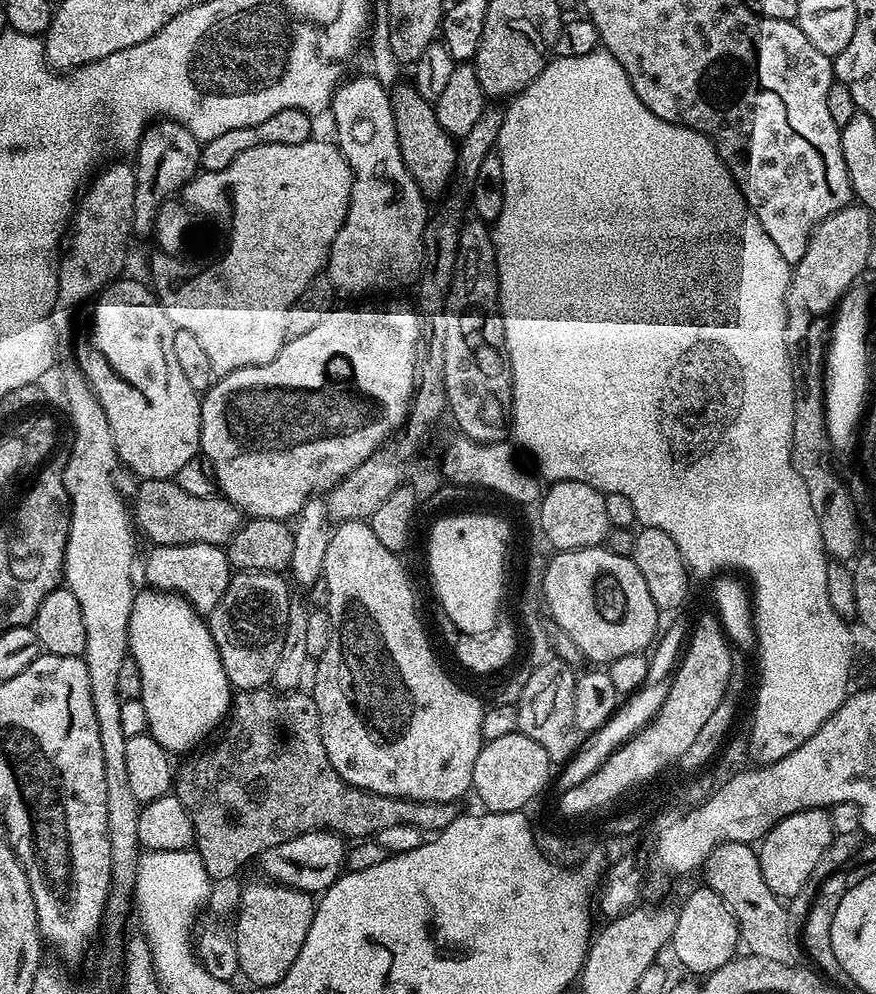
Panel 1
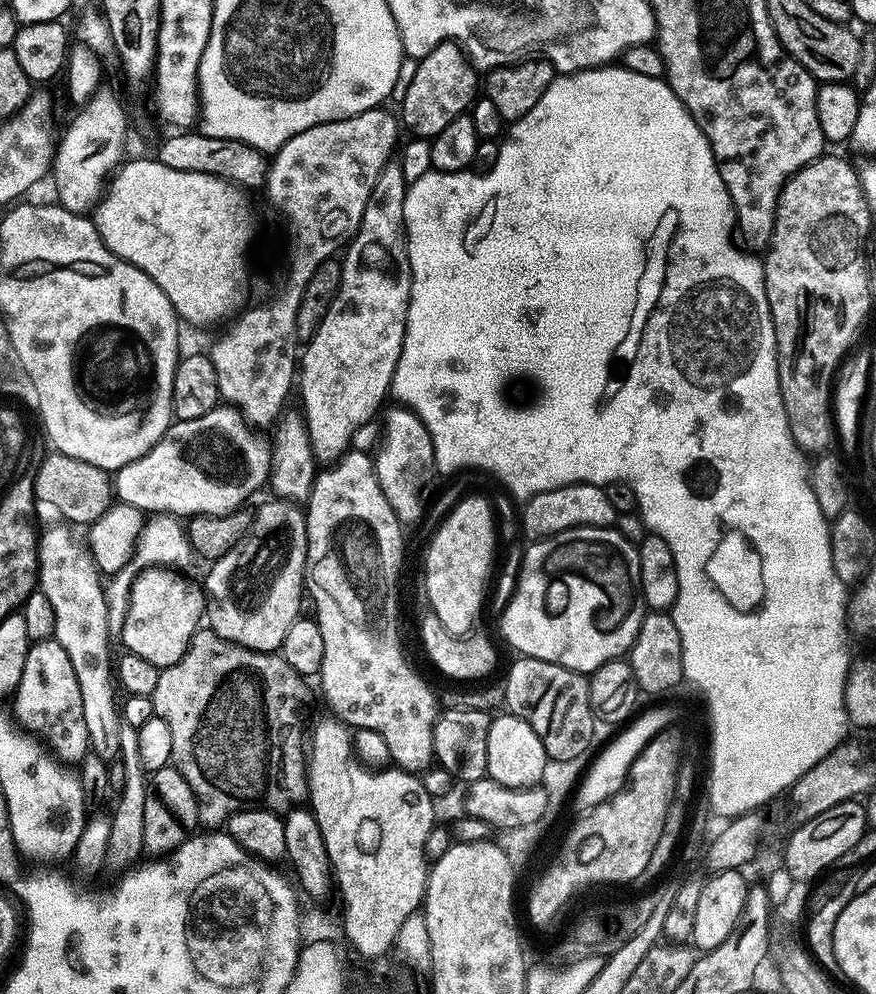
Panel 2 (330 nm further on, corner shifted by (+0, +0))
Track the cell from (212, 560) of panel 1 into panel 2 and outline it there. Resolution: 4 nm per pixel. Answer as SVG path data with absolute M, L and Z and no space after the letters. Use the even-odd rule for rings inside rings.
M161 567L141 572L132 584L126 622L119 633L127 651L138 654L138 658L146 658L146 662L154 662L160 669L174 666L174 662L186 654L206 616L205 591L179 576L179 573Z

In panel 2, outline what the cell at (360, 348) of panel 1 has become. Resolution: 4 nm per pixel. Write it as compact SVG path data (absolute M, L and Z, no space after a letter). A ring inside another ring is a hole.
M217 406L202 418L176 420L168 425L164 437L142 458L116 469L114 496L119 503L129 504L145 514L171 514L177 518L221 516L243 508L248 499L268 484L270 452L260 440L252 440L250 425L241 412L231 406Z

